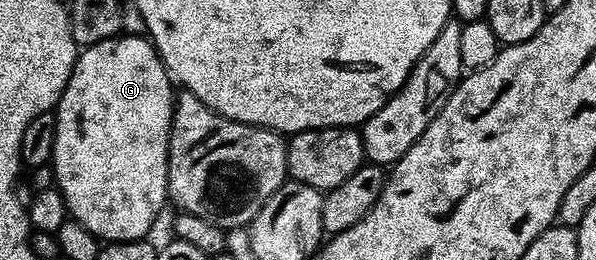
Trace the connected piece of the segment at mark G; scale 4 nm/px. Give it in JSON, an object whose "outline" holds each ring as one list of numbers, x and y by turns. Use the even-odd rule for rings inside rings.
{"outline":[[128,39,80,52,77,67,73,67,73,75,69,75,69,83,65,83,53,112,57,143,50,164,55,171,55,190,61,194,67,216,81,219,100,239,144,236,158,217,160,220,165,209,163,201,168,200,167,129,171,91,168,74,152,46]]}

